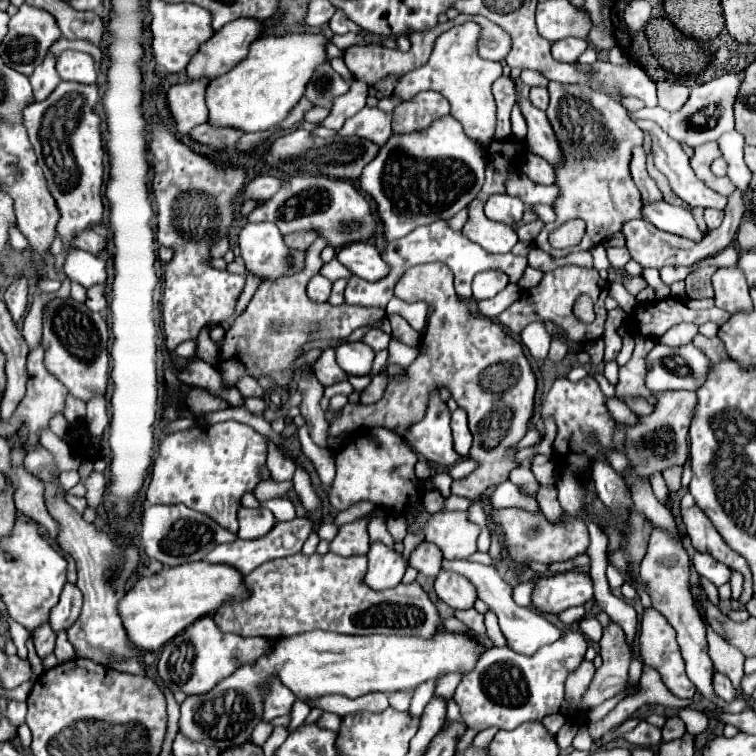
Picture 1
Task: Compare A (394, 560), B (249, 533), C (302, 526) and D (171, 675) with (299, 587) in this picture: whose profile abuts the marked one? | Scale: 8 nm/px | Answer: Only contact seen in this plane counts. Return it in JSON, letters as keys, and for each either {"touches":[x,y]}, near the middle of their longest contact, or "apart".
{"A":{"touches":[370,587]},"B":"apart","C":{"touches":[271,559]},"D":{"touches":[235,633]}}

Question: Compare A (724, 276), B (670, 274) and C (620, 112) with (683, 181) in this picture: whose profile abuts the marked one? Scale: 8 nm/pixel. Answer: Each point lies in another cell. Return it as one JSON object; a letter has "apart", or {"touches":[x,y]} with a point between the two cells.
{"A":"apart","B":"apart","C":{"touches":[638,127]}}

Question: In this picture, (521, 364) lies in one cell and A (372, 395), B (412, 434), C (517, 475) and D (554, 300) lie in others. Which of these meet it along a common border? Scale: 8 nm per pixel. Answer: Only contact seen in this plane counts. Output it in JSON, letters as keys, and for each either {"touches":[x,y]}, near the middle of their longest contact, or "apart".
{"A":{"touches":[379,400]},"B":{"touches":[424,411]},"C":{"touches":[510,471]},"D":{"touches":[505,330]}}

